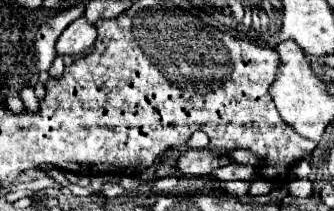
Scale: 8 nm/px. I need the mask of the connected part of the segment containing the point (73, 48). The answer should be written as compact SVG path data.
M80 17L64 29L64 33L56 43L56 53L70 57L84 57L94 41L96 41L96 27Z

